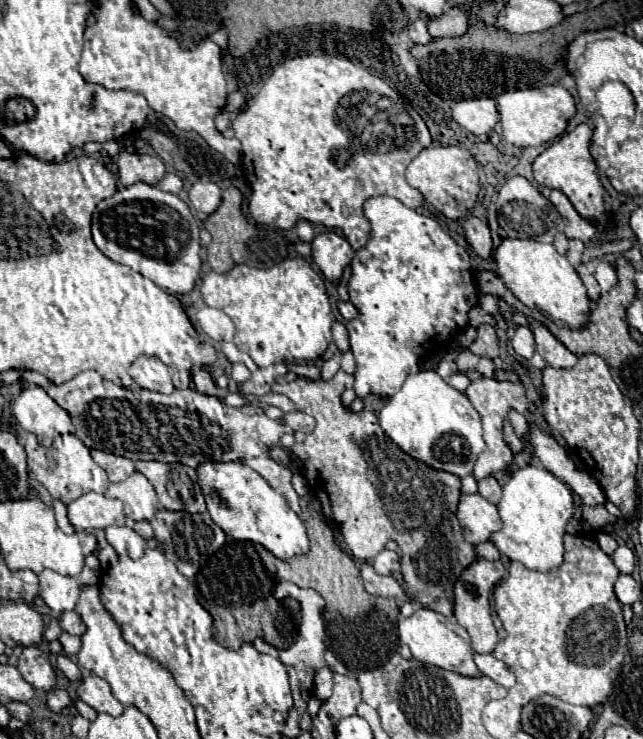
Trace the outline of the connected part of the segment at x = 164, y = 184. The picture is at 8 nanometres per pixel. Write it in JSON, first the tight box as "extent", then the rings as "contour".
{"extent":[158,174,182,194],"contour":[[[166,174],[162,178],[162,182],[158,184],[160,190],[164,192],[172,192],[172,194],[178,194],[182,190],[182,178],[178,174]]]}

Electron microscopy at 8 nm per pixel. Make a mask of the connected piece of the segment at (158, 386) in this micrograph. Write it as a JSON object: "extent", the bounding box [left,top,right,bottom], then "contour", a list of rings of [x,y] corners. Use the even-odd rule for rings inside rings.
{"extent":[128,356,174,394],"contour":[[[148,356],[138,358],[130,366],[128,374],[132,376],[132,380],[140,388],[162,392],[162,394],[172,394],[174,392],[174,384],[170,380],[170,372],[158,358],[148,358]]]}

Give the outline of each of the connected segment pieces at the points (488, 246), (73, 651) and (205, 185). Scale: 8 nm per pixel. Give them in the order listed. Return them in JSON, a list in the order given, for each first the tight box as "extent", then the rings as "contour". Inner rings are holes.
[{"extent":[464,216,492,262],"contour":[[[474,216],[464,218],[464,232],[466,232],[466,240],[468,244],[474,248],[474,252],[484,258],[486,262],[492,262],[492,238],[490,238],[490,230],[484,222],[480,222]]]},{"extent":[60,632,80,656],"contour":[[[62,632],[60,642],[62,642],[64,652],[66,652],[68,656],[76,656],[76,654],[78,654],[78,650],[80,650],[80,638],[76,638],[76,636],[68,634],[68,632]]]},{"extent":[190,182,222,214],"contour":[[[196,182],[190,188],[190,200],[198,212],[212,214],[220,206],[222,190],[214,182]]]}]

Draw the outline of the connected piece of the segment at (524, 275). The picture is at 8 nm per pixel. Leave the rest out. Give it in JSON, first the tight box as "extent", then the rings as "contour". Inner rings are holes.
{"extent":[494,238,590,328],"contour":[[[506,238],[494,252],[498,276],[512,294],[528,308],[546,312],[552,320],[566,324],[568,328],[582,328],[590,316],[590,298],[574,266],[566,256],[558,254],[554,244],[542,244],[536,240],[512,240]]]}

